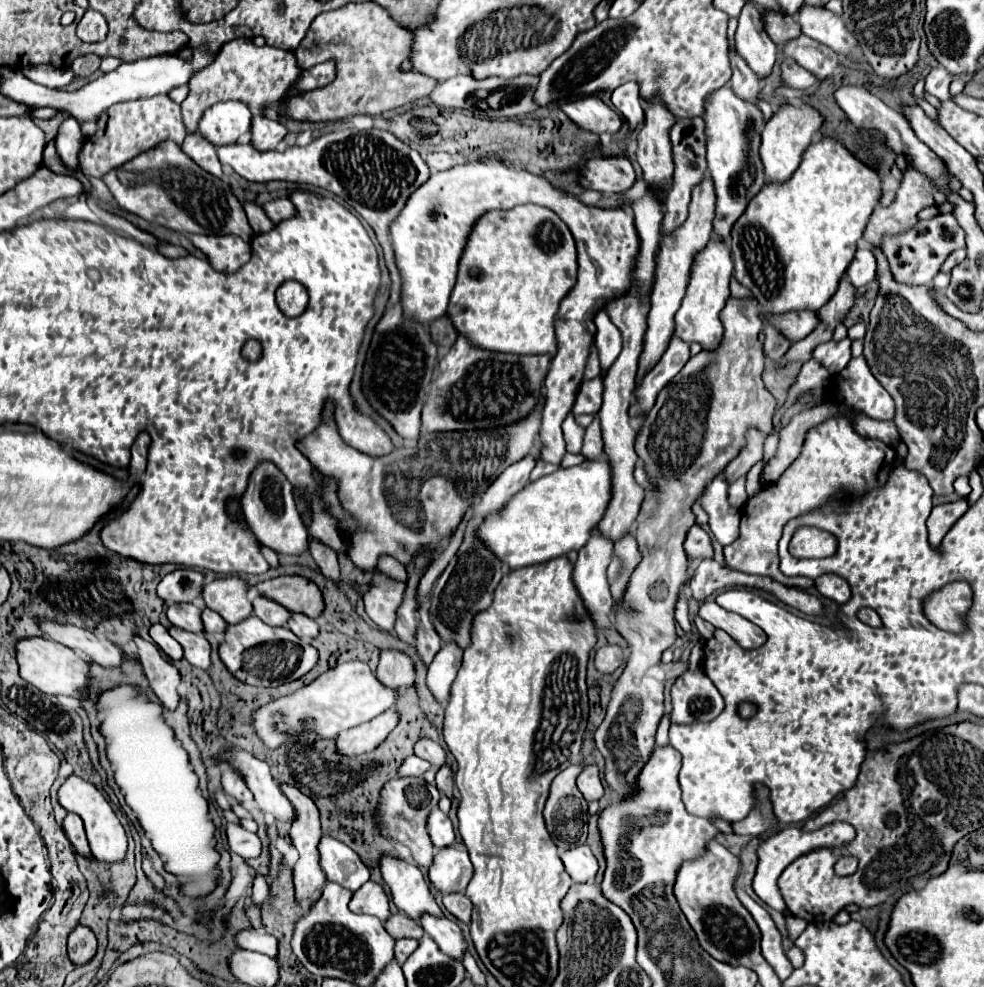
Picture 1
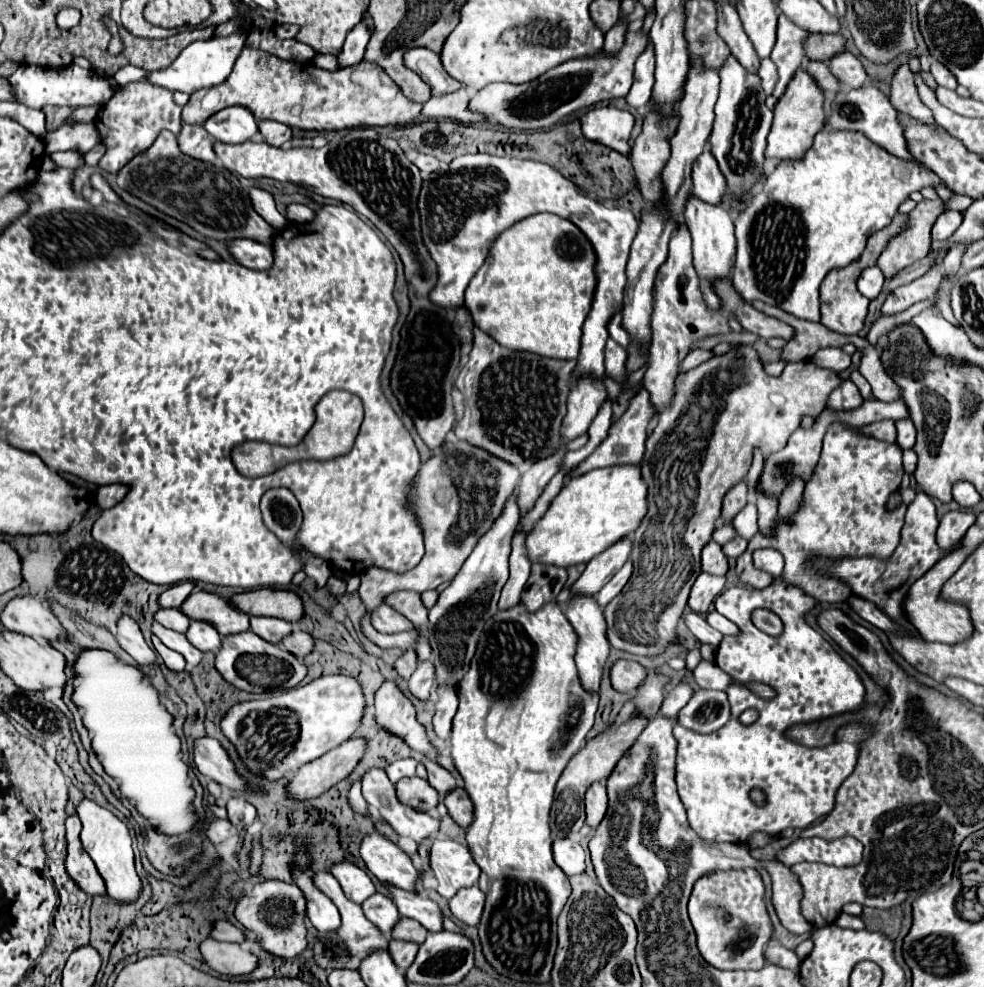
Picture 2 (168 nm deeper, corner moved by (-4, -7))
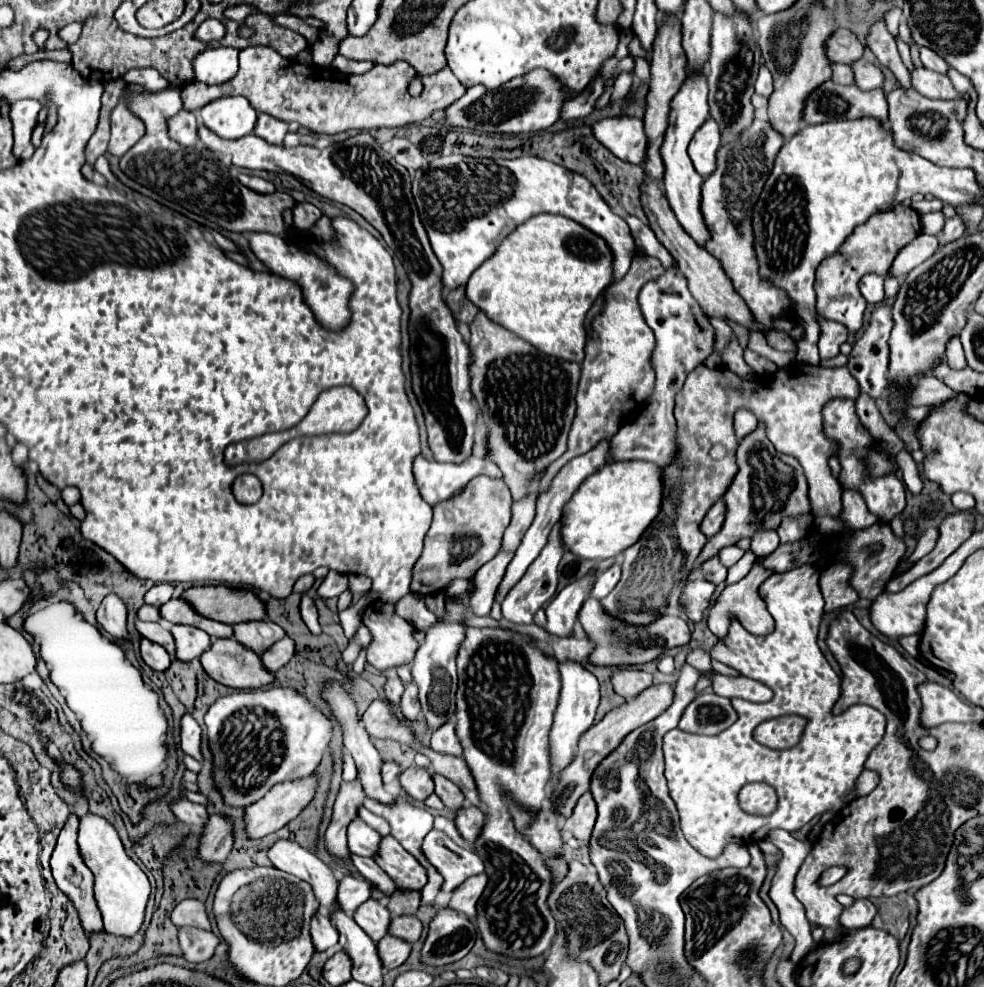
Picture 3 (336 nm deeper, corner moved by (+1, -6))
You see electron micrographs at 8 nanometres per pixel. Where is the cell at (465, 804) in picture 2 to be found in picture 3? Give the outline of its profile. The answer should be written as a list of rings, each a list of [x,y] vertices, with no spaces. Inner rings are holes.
[[[468,806],[468,808],[460,808],[456,812],[454,824],[460,832],[460,836],[468,842],[474,842],[478,838],[478,832],[484,824],[484,812],[478,806]]]

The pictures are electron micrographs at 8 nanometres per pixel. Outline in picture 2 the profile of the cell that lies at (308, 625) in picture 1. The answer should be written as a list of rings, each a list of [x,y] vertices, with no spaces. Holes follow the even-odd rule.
[[[293,629],[293,633],[289,633],[281,645],[289,651],[289,653],[295,653],[295,657],[303,659],[305,655],[311,653],[313,649],[313,637],[309,637],[309,633],[303,633],[299,629]]]

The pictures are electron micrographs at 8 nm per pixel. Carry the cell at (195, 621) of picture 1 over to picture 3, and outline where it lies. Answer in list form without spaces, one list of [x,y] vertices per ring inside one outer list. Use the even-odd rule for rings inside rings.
[[[144,604],[144,606],[138,610],[138,618],[140,618],[140,620],[148,620],[148,622],[160,622],[160,620],[162,620],[158,608],[148,606],[148,604]]]

